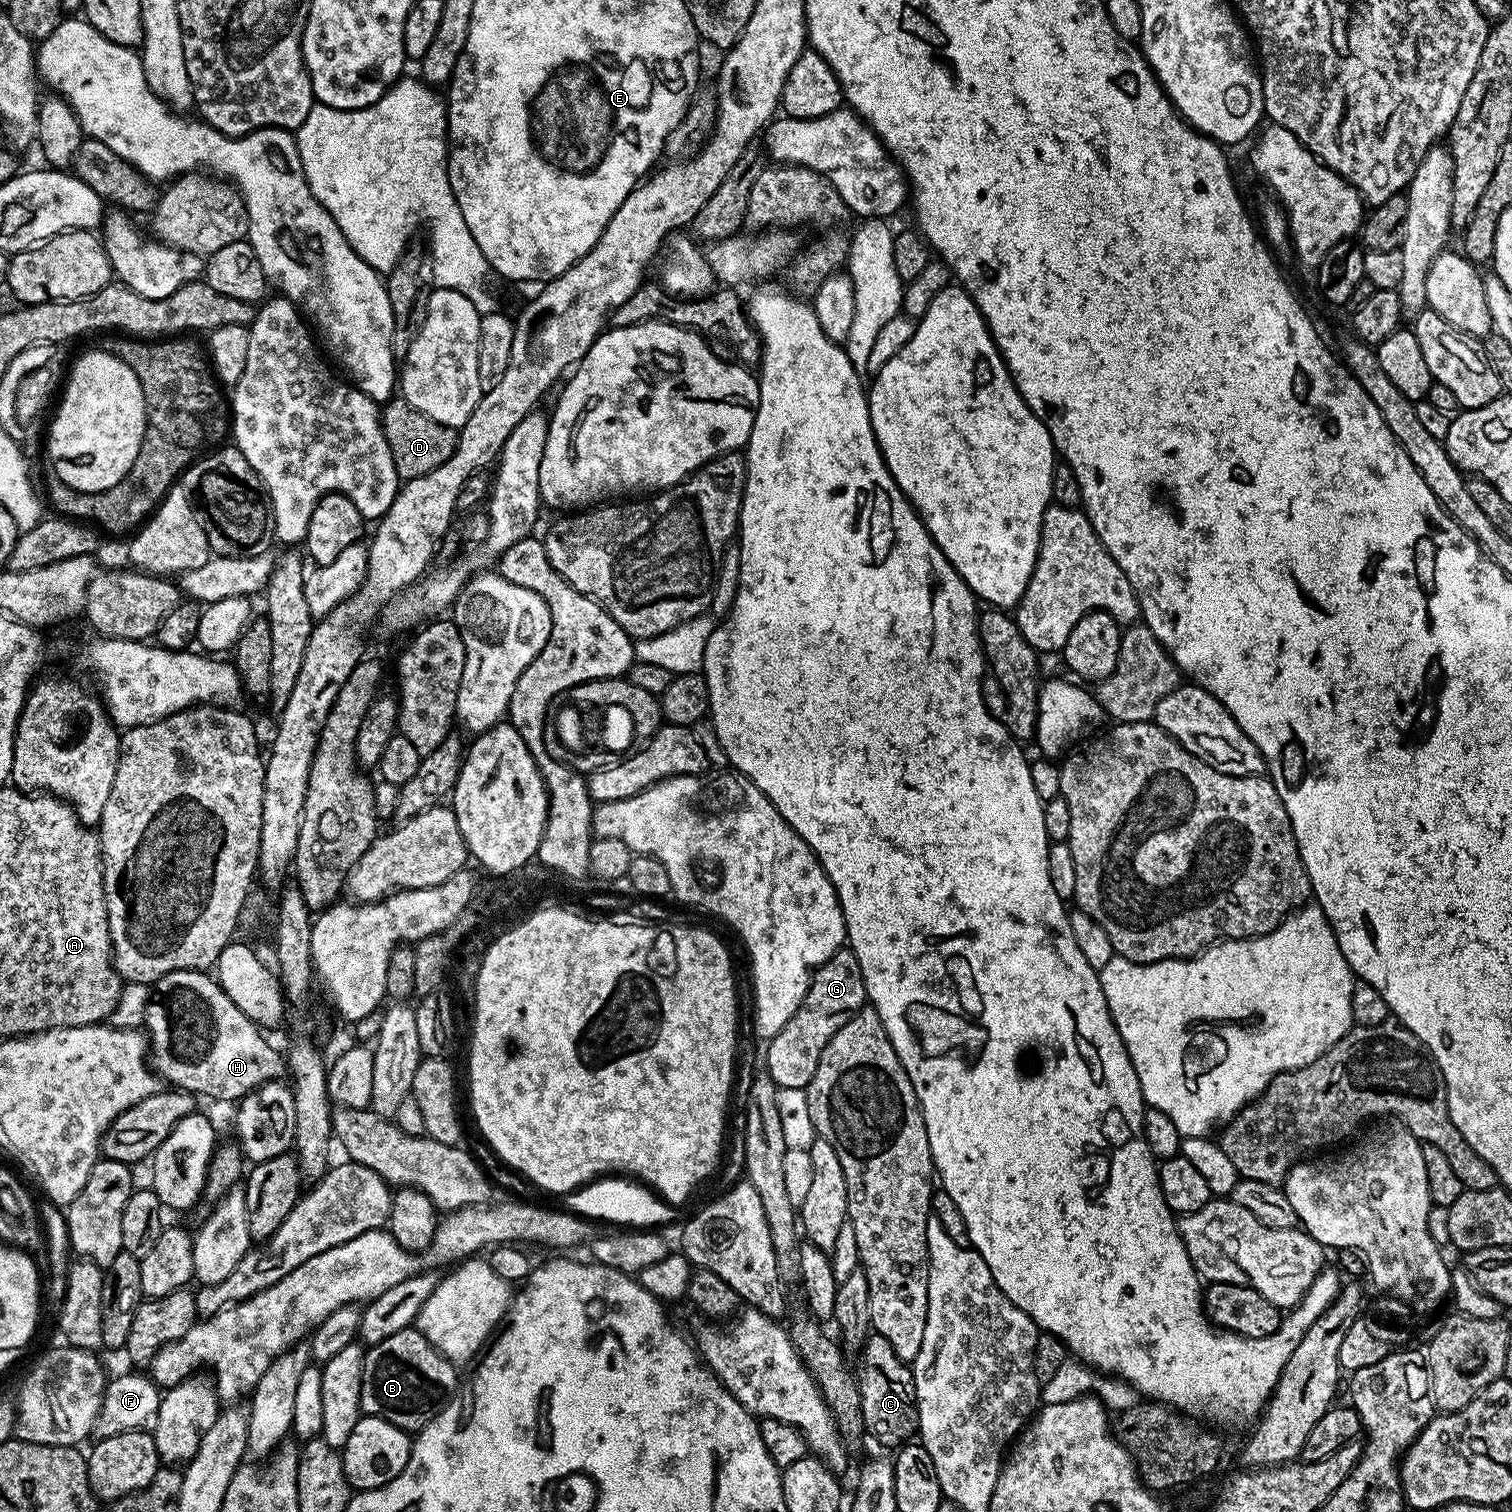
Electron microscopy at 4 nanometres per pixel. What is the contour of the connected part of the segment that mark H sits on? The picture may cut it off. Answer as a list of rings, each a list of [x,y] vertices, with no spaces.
[[[171,971],[156,980],[152,986],[144,1026],[149,1032],[149,1055],[153,1071],[164,1081],[181,1091],[202,1094],[222,1102],[238,1102],[247,1093],[270,1080],[283,1079],[287,1063],[283,1055],[270,1046],[262,1036],[259,1025],[238,1010],[236,1001],[222,991],[219,981],[209,973],[198,971]]]

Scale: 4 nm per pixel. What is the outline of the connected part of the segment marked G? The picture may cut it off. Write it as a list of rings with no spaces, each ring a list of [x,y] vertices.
[[[847,946],[835,952],[812,973],[812,981],[808,983],[802,1006],[798,1006],[794,1018],[790,1018],[779,1034],[766,1044],[766,1075],[774,1081],[777,1089],[807,1089],[810,1078],[814,1078],[814,1070],[818,1070],[818,1058],[822,1058],[826,1042],[830,1042],[830,1038],[834,1038],[834,1034],[838,1034],[838,1030],[842,1030],[842,1026],[846,1026],[846,1022],[850,1022],[850,1018],[854,1018],[854,1014],[865,1007],[867,998],[862,966]]]

